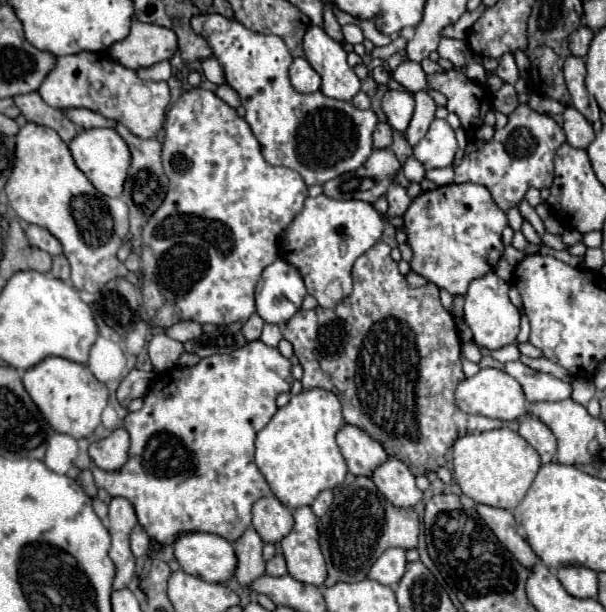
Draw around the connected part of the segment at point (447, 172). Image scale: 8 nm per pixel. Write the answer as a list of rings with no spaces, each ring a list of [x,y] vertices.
[[[451,165],[451,167],[445,167],[445,169],[429,169],[427,171],[427,179],[431,179],[435,185],[449,185],[449,183],[453,183],[453,171],[455,169],[455,165]]]

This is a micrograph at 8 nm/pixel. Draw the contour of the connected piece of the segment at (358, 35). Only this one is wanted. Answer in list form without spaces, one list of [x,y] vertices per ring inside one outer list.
[[[345,25],[343,27],[343,39],[351,45],[357,45],[357,43],[363,43],[363,31],[357,27],[357,25]]]

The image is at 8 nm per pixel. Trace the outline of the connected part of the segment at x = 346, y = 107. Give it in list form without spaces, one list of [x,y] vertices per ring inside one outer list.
[[[219,13],[193,15],[191,27],[199,37],[203,37],[209,43],[213,55],[223,65],[227,85],[239,93],[241,103],[245,107],[245,121],[249,123],[253,135],[257,137],[261,153],[269,165],[283,165],[295,169],[307,185],[323,185],[325,181],[335,179],[341,173],[349,173],[367,161],[369,153],[373,151],[371,133],[377,125],[377,115],[371,109],[361,111],[347,101],[325,97],[321,91],[309,95],[293,91],[289,83],[289,65],[293,57],[287,45],[281,41],[281,37],[255,33],[243,27],[239,21],[223,17]]]

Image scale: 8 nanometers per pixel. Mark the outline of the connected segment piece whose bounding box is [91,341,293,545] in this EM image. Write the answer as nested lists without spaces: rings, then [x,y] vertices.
[[[251,341],[233,353],[205,357],[193,367],[175,367],[159,373],[145,395],[143,407],[125,417],[125,429],[131,435],[127,465],[119,471],[93,467],[95,485],[105,489],[111,497],[125,497],[135,507],[137,521],[147,535],[161,545],[173,545],[177,535],[195,531],[213,533],[227,541],[239,539],[251,525],[253,503],[271,495],[265,477],[253,461],[253,443],[259,429],[263,429],[275,415],[277,395],[289,391],[291,383],[293,375],[289,359],[285,359],[275,347],[267,347],[263,341]]]

